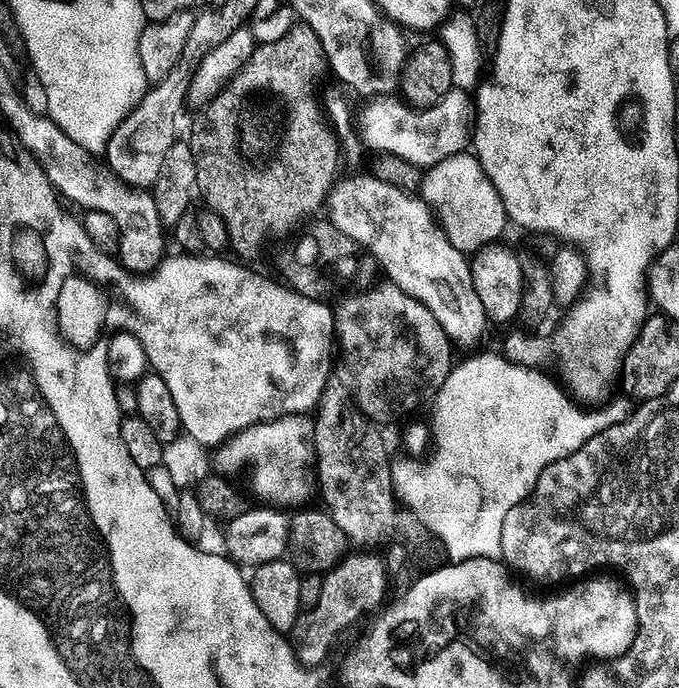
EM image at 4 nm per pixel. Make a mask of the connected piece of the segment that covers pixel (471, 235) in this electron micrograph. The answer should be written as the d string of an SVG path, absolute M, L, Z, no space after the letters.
M471 151L459 152L429 167L418 192L451 245L465 254L475 254L486 245L497 243L503 237L500 235L504 227L509 227L502 198L480 160Z

